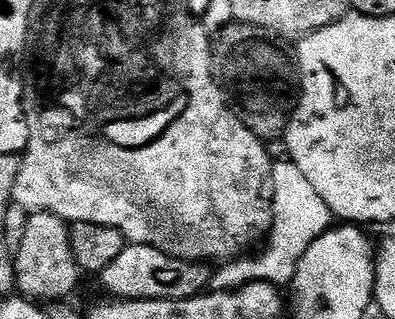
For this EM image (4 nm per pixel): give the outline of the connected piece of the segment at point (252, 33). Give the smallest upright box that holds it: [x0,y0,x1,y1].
[211,22,301,142]

